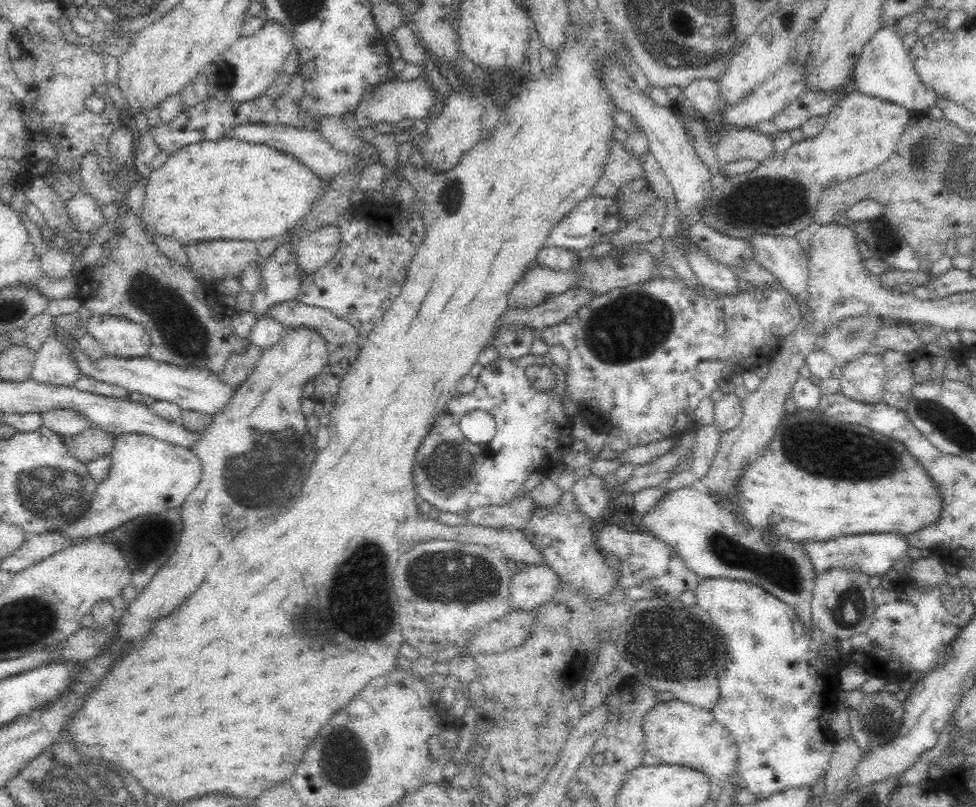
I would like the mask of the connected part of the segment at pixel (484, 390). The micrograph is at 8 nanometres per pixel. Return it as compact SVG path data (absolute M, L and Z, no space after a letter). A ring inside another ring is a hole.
M527 354L518 359L506 359L498 357L488 366L484 366L477 376L476 385L471 393L458 393L453 396L436 416L436 422L422 440L414 454L412 464L412 479L414 489L419 500L430 504L431 509L440 513L458 514L461 517L468 516L476 508L486 508L490 505L505 505L520 494L524 482L531 474L548 472L556 465L563 464L564 451L570 448L573 440L572 416L564 410L563 402L570 395L567 383L566 366L558 366L549 355ZM532 364L543 364L553 370L555 374L555 389L551 393L540 393L532 387L532 381L526 379L526 368ZM473 410L484 410L496 421L496 432L492 440L484 444L470 442L459 427L462 416Z

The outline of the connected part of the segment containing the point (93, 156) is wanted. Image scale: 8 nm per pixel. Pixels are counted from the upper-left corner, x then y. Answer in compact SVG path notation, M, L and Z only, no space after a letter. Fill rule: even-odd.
M86 152L82 156L79 172L82 177L81 194L93 196L96 202L104 207L110 202L116 203L121 200L120 193L109 186L110 176L103 172L99 156L95 152Z

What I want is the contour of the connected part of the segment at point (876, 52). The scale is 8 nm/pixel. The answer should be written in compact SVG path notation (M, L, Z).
M896 24L880 28L876 36L864 46L852 70L849 85L863 94L902 106L911 112L928 112L930 106L935 106L939 102L939 97L920 81L901 38Z

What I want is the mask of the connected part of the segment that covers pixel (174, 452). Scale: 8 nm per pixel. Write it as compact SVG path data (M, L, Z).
M142 433L117 435L109 455L112 468L108 478L98 483L88 512L62 528L64 537L72 537L74 541L96 539L133 517L181 506L198 486L203 473L202 461L191 449Z

